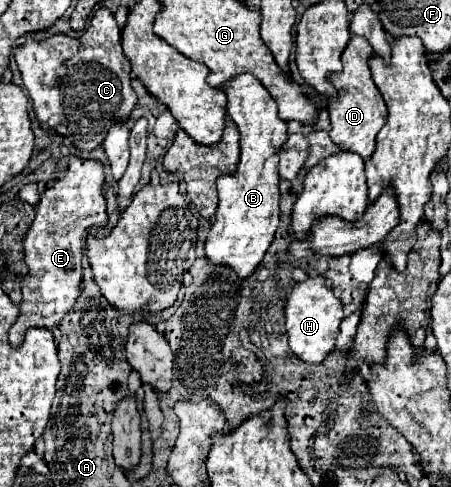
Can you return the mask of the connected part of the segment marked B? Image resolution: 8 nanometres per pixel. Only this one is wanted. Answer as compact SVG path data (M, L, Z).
M241 74L223 86L229 102L227 114L241 134L241 160L233 174L217 180L219 206L205 240L211 264L229 266L239 278L249 278L273 242L279 224L279 148L289 138L287 124L277 114L277 104L253 74Z

